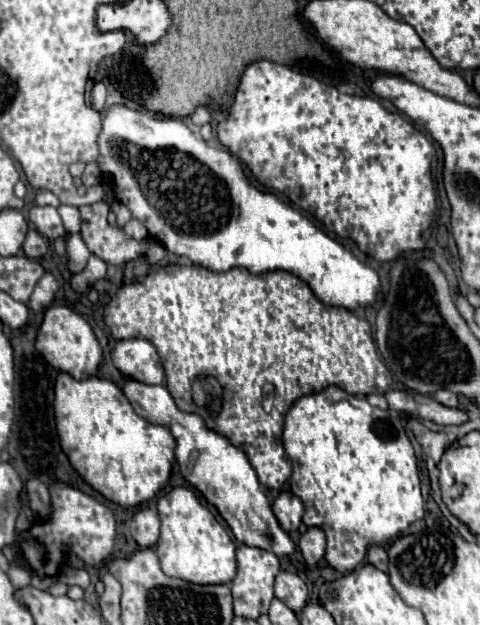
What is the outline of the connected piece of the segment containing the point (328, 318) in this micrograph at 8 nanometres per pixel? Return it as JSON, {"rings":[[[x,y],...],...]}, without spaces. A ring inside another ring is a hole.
{"rings":[[[170,264],[150,272],[144,282],[118,288],[104,310],[104,322],[114,340],[146,338],[156,346],[166,374],[166,388],[178,408],[200,414],[206,428],[242,448],[260,484],[272,492],[280,490],[292,472],[282,448],[284,414],[292,402],[306,394],[322,392],[328,386],[338,386],[354,396],[368,396],[384,394],[392,384],[392,374],[378,356],[368,320],[346,308],[322,304],[306,282],[284,270],[250,274],[246,268],[212,272],[202,266]],[[194,388],[200,388],[200,392],[196,390],[196,394],[202,394],[200,404],[194,400]]]}

